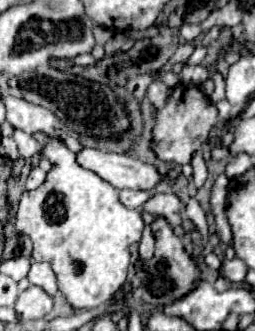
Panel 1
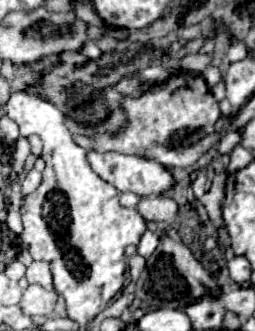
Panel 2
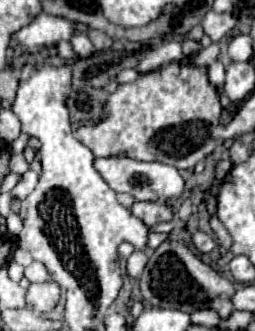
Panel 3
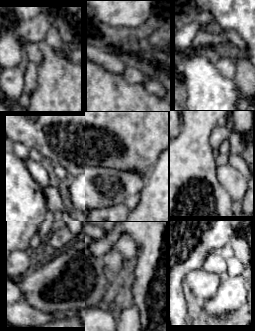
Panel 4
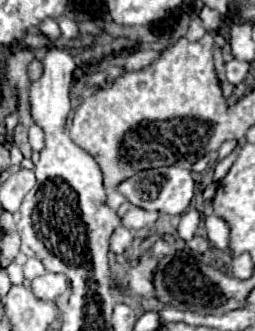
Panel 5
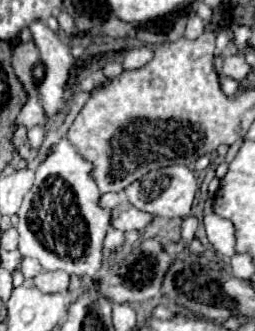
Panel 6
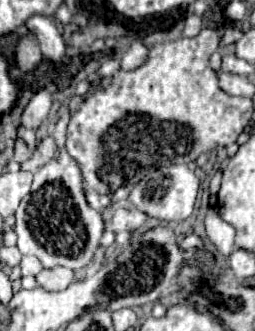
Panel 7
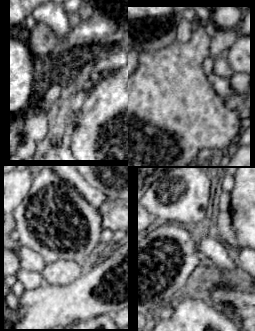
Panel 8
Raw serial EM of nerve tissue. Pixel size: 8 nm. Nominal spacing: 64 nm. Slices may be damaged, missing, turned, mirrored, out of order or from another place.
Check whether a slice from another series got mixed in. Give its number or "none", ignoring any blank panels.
none

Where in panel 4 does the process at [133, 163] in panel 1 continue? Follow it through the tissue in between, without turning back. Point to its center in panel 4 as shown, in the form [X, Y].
[91, 187]

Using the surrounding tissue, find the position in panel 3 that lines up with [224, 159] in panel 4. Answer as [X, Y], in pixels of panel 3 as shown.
[28, 164]

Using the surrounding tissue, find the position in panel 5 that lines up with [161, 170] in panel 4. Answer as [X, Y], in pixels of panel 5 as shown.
[91, 169]

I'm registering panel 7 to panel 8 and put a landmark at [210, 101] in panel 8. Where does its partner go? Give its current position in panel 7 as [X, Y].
[216, 95]

